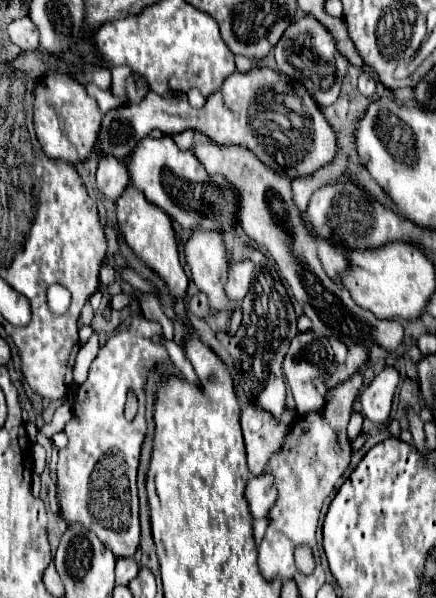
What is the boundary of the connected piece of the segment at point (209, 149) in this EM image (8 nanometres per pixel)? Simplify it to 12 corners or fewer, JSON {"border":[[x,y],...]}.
{"border":[[198,142],[242,196],[242,228],[312,332],[396,350],[402,326],[358,308],[344,256],[308,230],[292,182],[248,148]]}

